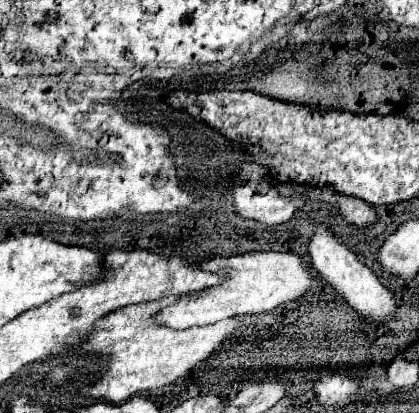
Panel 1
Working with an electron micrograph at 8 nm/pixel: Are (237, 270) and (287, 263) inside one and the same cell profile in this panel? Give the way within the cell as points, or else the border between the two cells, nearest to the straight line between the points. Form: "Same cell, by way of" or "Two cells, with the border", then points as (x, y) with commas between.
Same cell, by way of (241, 274)

